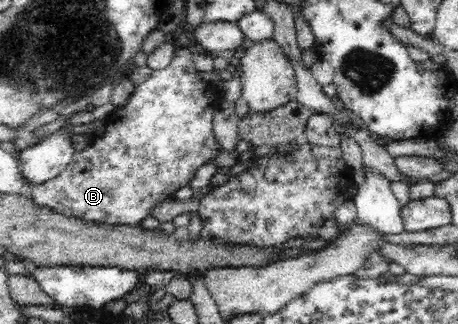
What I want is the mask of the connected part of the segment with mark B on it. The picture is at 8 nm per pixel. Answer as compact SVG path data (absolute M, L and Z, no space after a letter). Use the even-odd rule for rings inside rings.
M180 49L166 69L152 70L152 75L135 87L128 103L117 107L106 119L108 123L104 137L99 136L90 147L75 151L72 162L58 177L34 187L31 191L34 203L84 221L138 226L150 215L148 211L154 205L174 199L178 190L187 187L198 167L222 151L213 132L214 113L221 105L214 101L216 93L208 93L208 83L200 79L192 55L194 53L190 49Z

